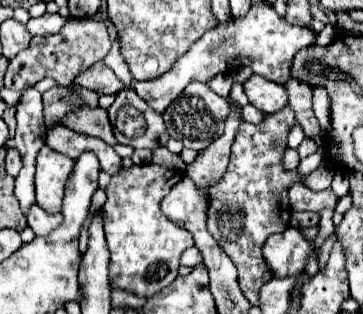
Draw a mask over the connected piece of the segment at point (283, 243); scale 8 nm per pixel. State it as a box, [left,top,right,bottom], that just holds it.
[263,226,313,278]

